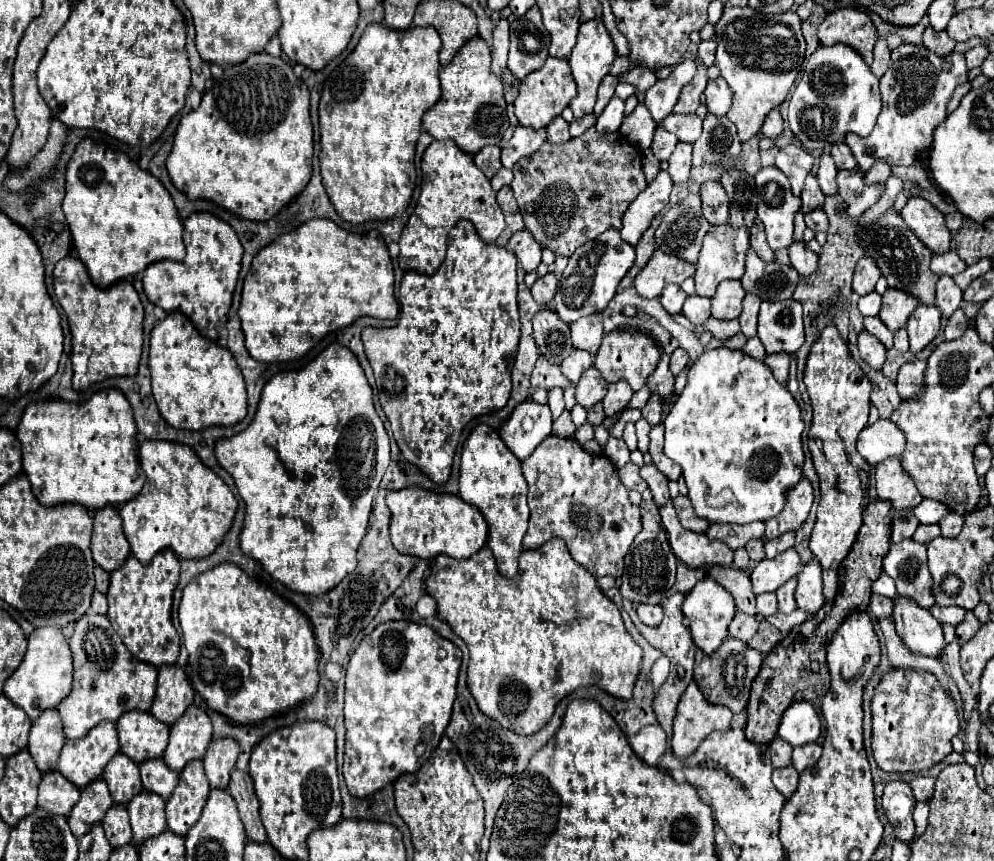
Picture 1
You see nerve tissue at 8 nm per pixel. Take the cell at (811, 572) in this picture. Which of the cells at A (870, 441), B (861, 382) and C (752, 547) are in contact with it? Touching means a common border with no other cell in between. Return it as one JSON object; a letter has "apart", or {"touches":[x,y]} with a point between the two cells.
{"A":"apart","B":{"touches":[821,577]},"C":"apart"}

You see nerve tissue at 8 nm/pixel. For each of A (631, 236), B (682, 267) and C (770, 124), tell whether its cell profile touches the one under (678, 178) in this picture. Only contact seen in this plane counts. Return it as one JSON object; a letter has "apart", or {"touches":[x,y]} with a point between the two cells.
{"A":{"touches":[670,177]},"B":"apart","C":"apart"}

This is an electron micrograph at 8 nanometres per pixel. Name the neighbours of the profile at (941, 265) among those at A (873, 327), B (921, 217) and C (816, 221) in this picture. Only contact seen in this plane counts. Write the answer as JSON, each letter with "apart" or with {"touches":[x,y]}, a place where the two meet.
{"A":"apart","B":{"touches":[940,253]},"C":"apart"}

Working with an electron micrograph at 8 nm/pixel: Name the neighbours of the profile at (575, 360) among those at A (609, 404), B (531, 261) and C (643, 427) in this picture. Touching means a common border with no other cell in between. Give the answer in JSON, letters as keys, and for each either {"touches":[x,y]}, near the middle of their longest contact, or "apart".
{"A":"apart","B":"apart","C":"apart"}

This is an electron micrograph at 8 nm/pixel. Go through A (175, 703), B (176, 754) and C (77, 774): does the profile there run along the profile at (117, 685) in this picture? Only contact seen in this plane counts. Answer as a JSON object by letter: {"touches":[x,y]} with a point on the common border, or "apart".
{"A":{"touches":[155,689]},"B":"apart","C":{"touches":[90,729]}}

